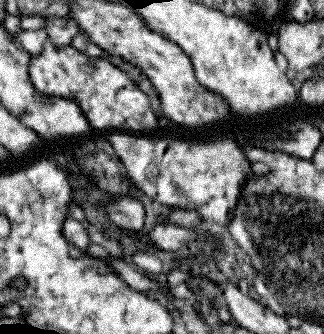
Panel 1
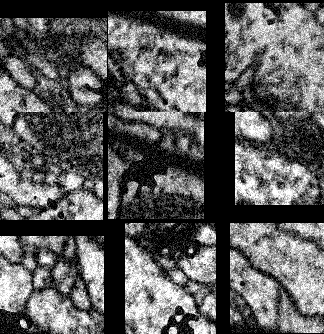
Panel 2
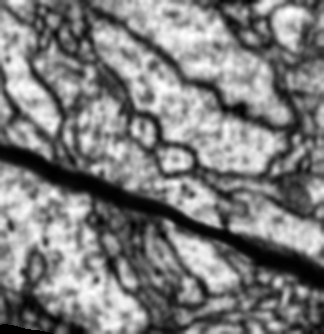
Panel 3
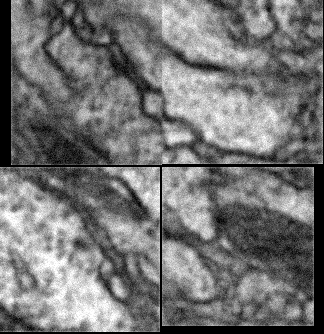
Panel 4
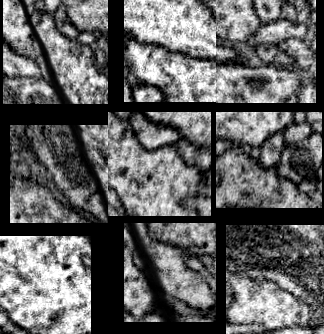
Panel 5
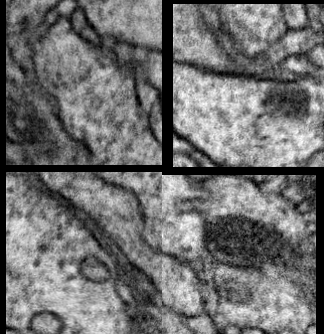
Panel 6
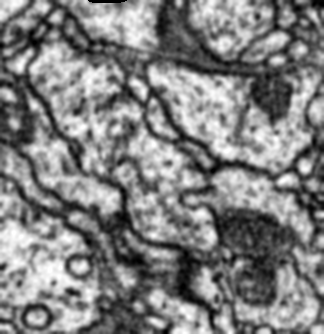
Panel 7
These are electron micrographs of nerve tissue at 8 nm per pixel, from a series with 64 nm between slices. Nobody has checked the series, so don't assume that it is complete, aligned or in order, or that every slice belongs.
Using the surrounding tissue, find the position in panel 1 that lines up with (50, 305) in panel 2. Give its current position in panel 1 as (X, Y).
(55, 66)

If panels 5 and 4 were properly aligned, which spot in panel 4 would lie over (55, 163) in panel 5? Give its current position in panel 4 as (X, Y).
(38, 150)

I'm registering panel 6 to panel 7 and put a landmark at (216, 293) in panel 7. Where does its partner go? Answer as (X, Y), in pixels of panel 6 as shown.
(193, 295)

